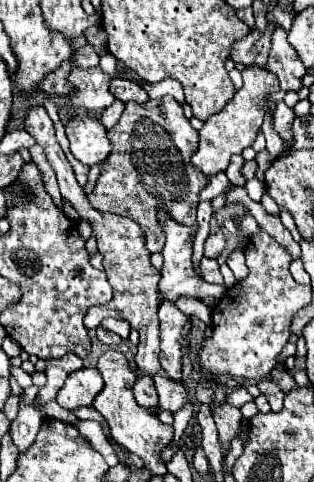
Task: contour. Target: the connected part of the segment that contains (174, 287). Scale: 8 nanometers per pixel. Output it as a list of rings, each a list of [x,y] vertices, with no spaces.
[[[164,211],[158,213],[162,229],[166,233],[166,245],[162,249],[164,255],[164,267],[162,267],[162,279],[158,283],[158,305],[164,301],[176,303],[178,297],[206,297],[212,295],[216,299],[222,299],[222,295],[226,293],[226,289],[222,285],[208,285],[206,281],[202,281],[192,267],[192,231],[186,225],[180,225],[176,221],[172,221]]]

